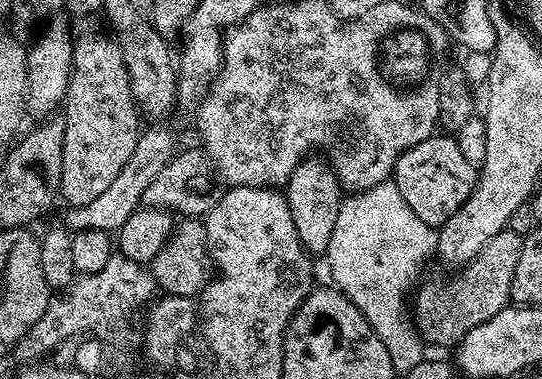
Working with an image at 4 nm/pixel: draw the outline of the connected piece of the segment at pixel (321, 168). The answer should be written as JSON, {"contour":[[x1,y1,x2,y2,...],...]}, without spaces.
{"contour":[[308,156,306,161,295,168,289,175,285,186,285,196,289,203,289,211,293,215,293,227,297,227,297,235,307,248,308,254,326,254,329,239,333,239,333,226,337,223,337,211,341,211,345,200,345,190,335,177,335,172,326,160,318,156]]}

